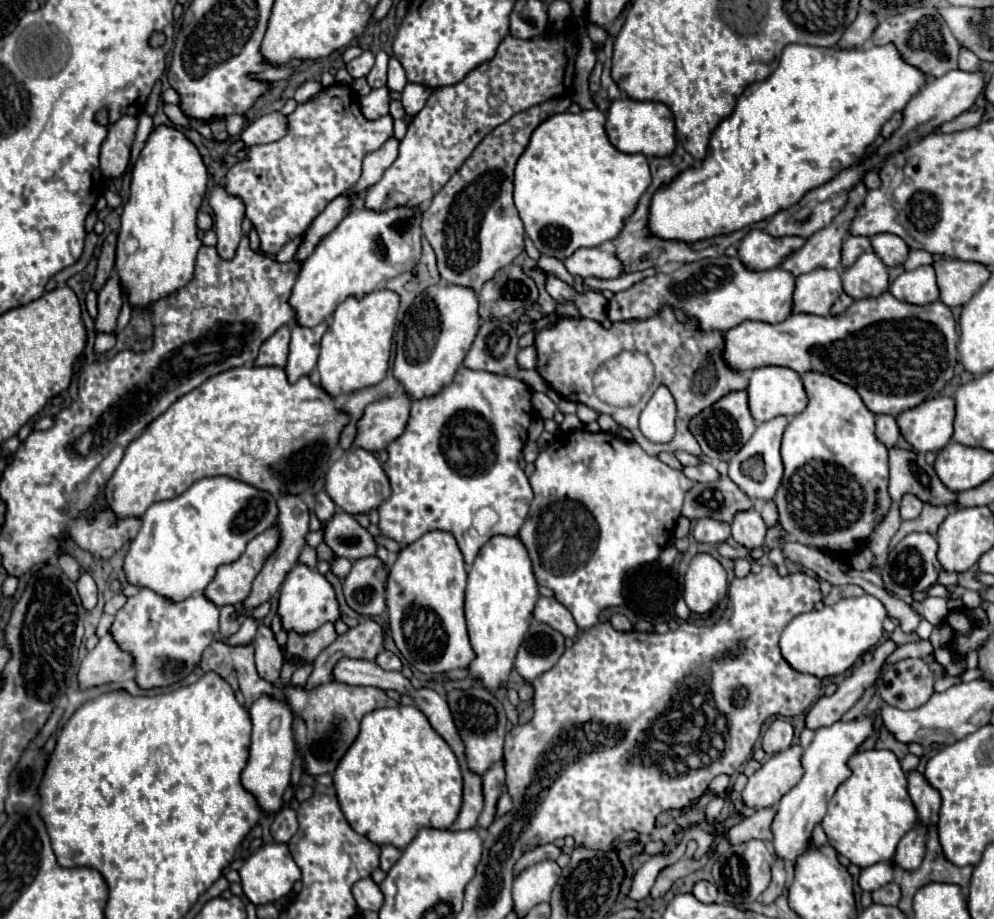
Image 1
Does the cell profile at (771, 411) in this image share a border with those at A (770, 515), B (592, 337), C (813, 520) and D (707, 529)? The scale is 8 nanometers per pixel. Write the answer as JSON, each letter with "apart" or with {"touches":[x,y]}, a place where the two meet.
{"A":"apart","B":{"touches":[748,381]},"C":{"touches":[806,395]},"D":"apart"}

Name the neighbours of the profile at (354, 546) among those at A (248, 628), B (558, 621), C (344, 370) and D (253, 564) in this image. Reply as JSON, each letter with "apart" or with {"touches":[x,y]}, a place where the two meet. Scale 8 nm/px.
{"A":"apart","B":"apart","C":"apart","D":"apart"}

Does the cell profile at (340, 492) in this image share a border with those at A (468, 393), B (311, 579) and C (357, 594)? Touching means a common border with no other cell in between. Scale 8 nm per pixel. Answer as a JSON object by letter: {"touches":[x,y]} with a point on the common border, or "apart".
{"A":{"touches":[389,486]},"B":"apart","C":"apart"}

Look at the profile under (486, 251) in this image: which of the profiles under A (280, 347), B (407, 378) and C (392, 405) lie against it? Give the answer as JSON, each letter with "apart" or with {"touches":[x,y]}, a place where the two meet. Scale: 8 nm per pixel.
{"A":"apart","B":{"touches":[460,285]},"C":"apart"}

